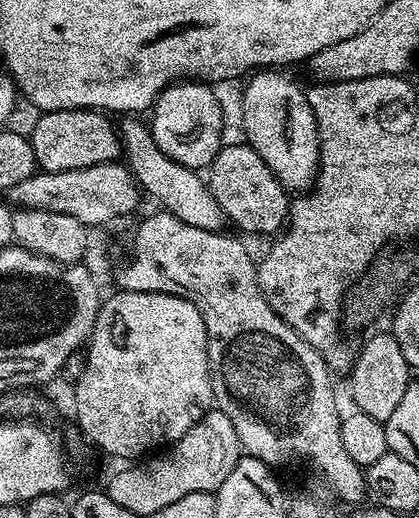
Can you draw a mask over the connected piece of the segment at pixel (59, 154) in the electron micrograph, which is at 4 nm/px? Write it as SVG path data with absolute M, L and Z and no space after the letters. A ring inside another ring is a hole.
M63 109L53 113L41 112L37 117L40 118L32 125L30 140L34 147L37 166L43 172L70 171L71 169L94 167L95 165L102 165L111 161L119 162L121 160L120 134L111 116L95 109Z

